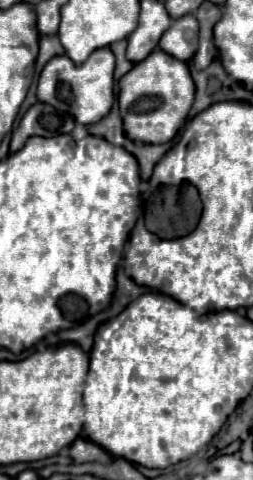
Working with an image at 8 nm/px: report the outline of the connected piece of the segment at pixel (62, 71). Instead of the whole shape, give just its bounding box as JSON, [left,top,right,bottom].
[37,47,115,125]

